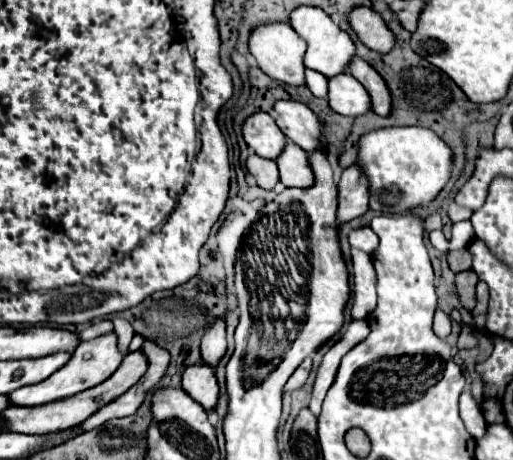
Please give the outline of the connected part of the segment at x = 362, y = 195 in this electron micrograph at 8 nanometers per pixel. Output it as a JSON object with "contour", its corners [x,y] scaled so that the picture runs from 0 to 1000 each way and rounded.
{"contour":[[[684,359],[669,372],[661,389],[661,454],[657,485],[680,485],[692,472],[704,472],[719,454],[719,407],[715,385],[704,385],[704,367]]]}

